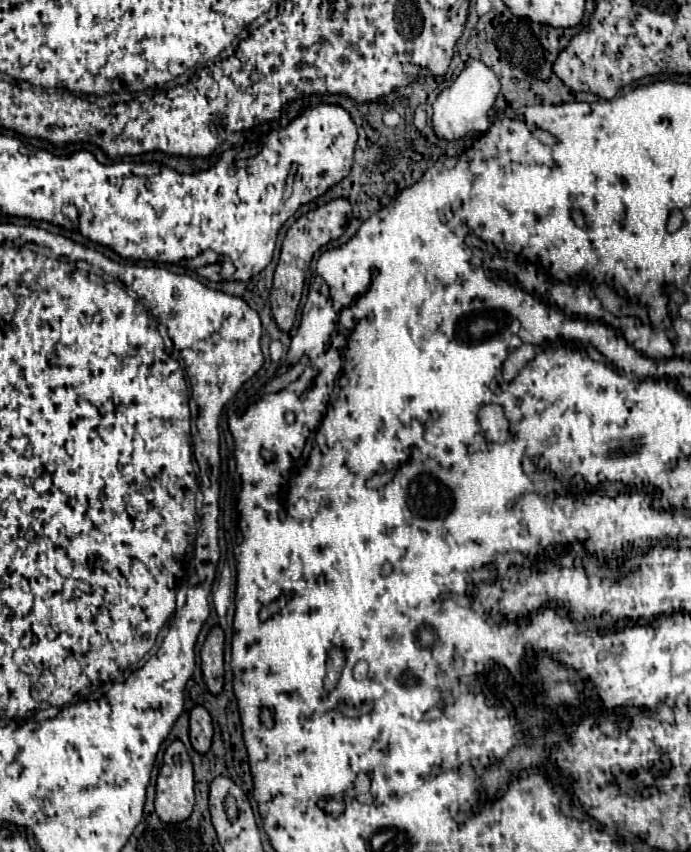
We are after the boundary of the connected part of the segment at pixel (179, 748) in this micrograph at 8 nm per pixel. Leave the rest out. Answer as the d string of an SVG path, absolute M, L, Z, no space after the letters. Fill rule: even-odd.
M174 741L166 749L164 765L170 769L170 777L158 777L156 781L156 813L164 823L180 823L194 809L192 761L182 741Z

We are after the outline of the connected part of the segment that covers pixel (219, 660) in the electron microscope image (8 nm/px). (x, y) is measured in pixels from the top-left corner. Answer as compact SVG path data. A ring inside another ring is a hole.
M214 627L206 637L200 659L206 687L212 695L218 695L224 683L224 631L220 627Z

